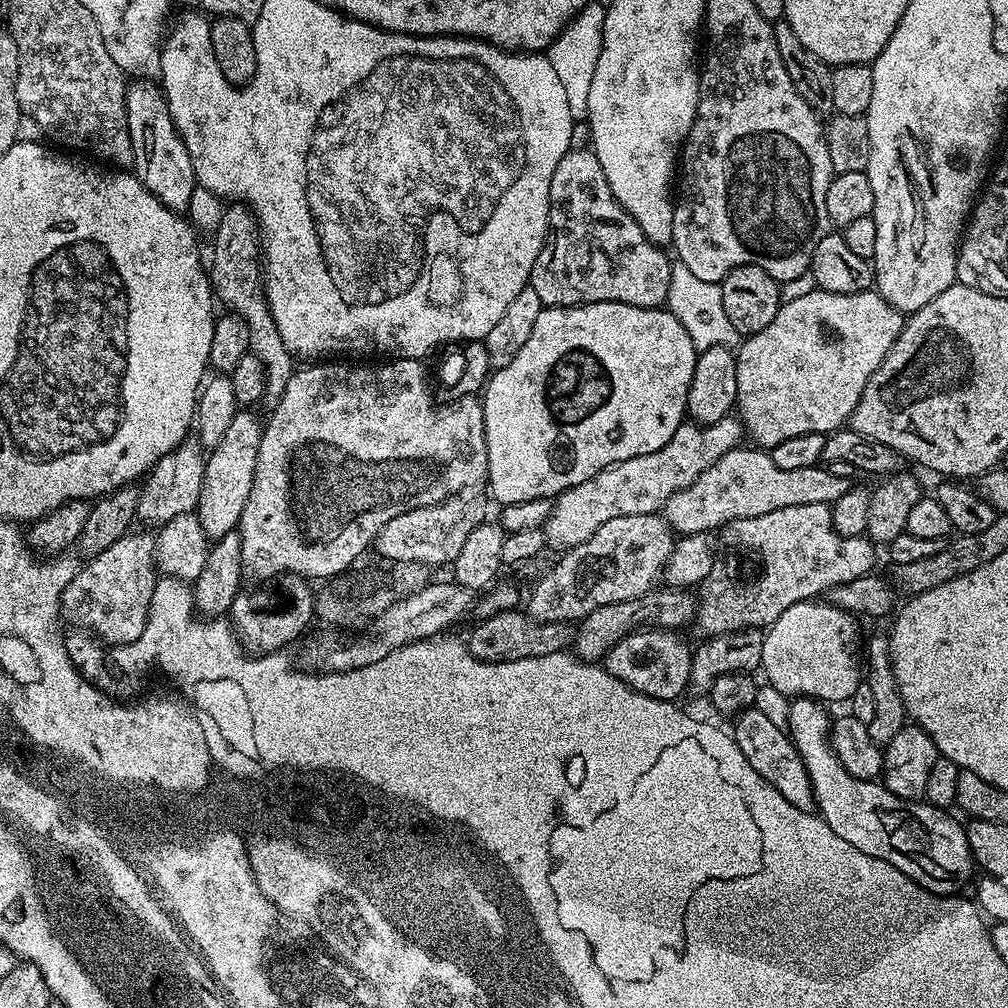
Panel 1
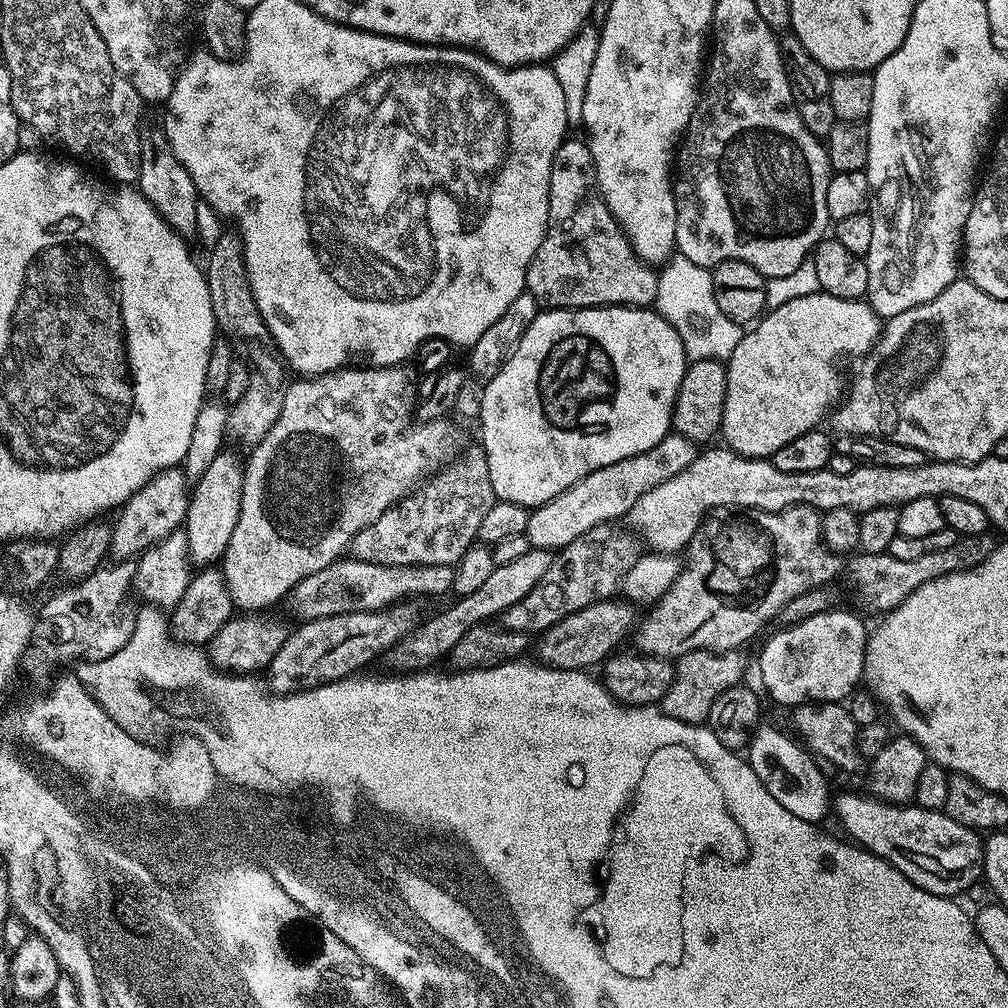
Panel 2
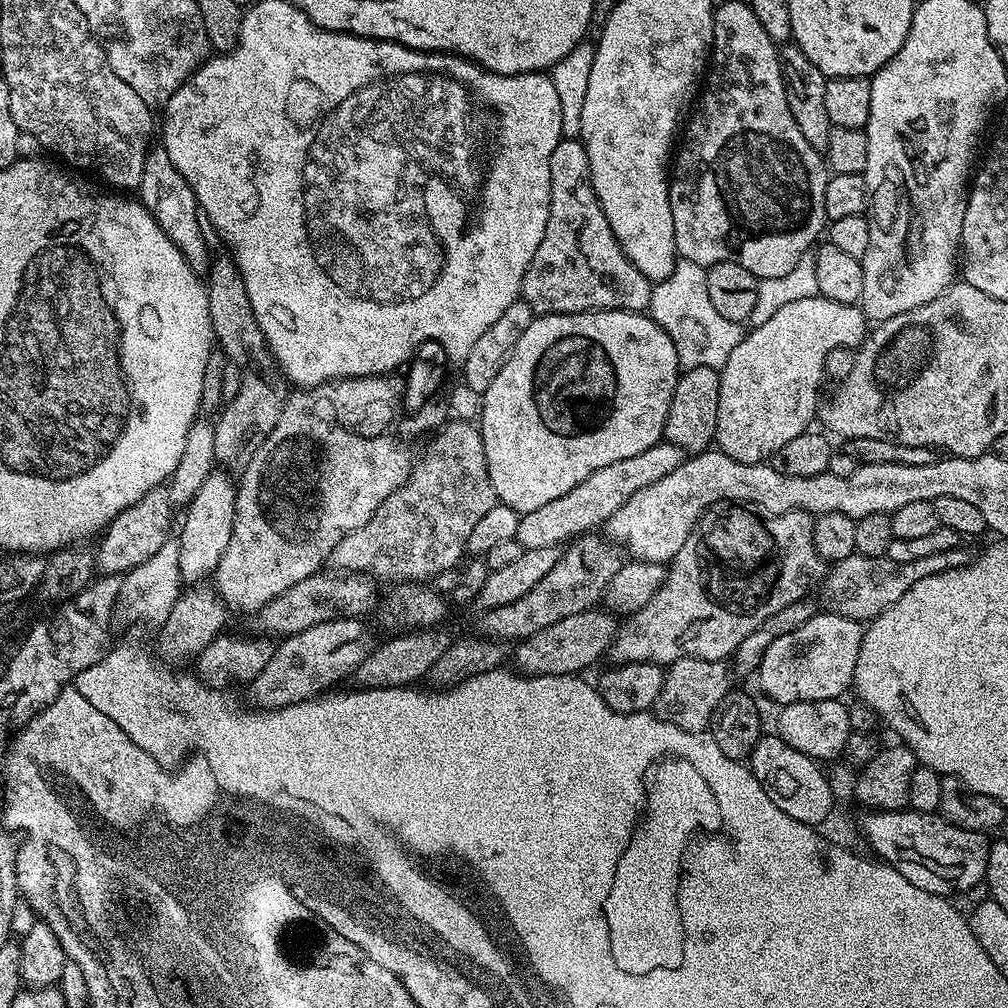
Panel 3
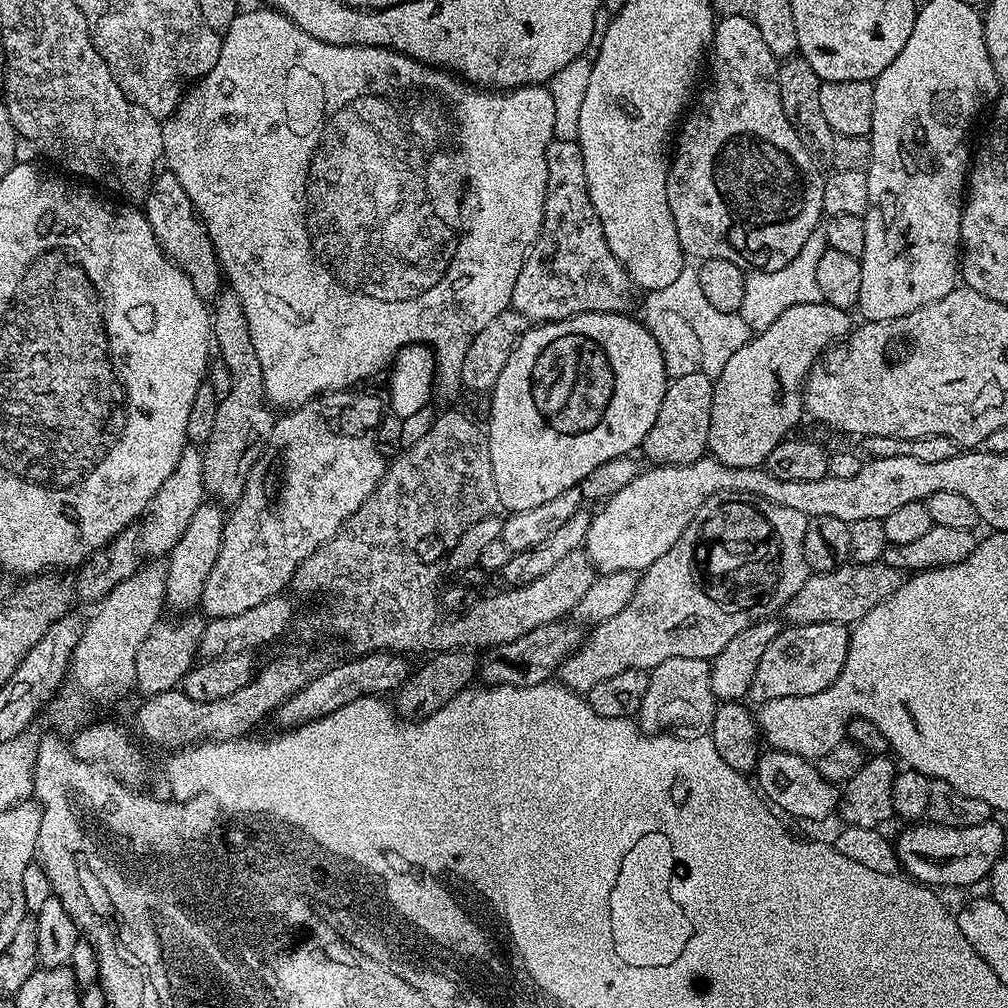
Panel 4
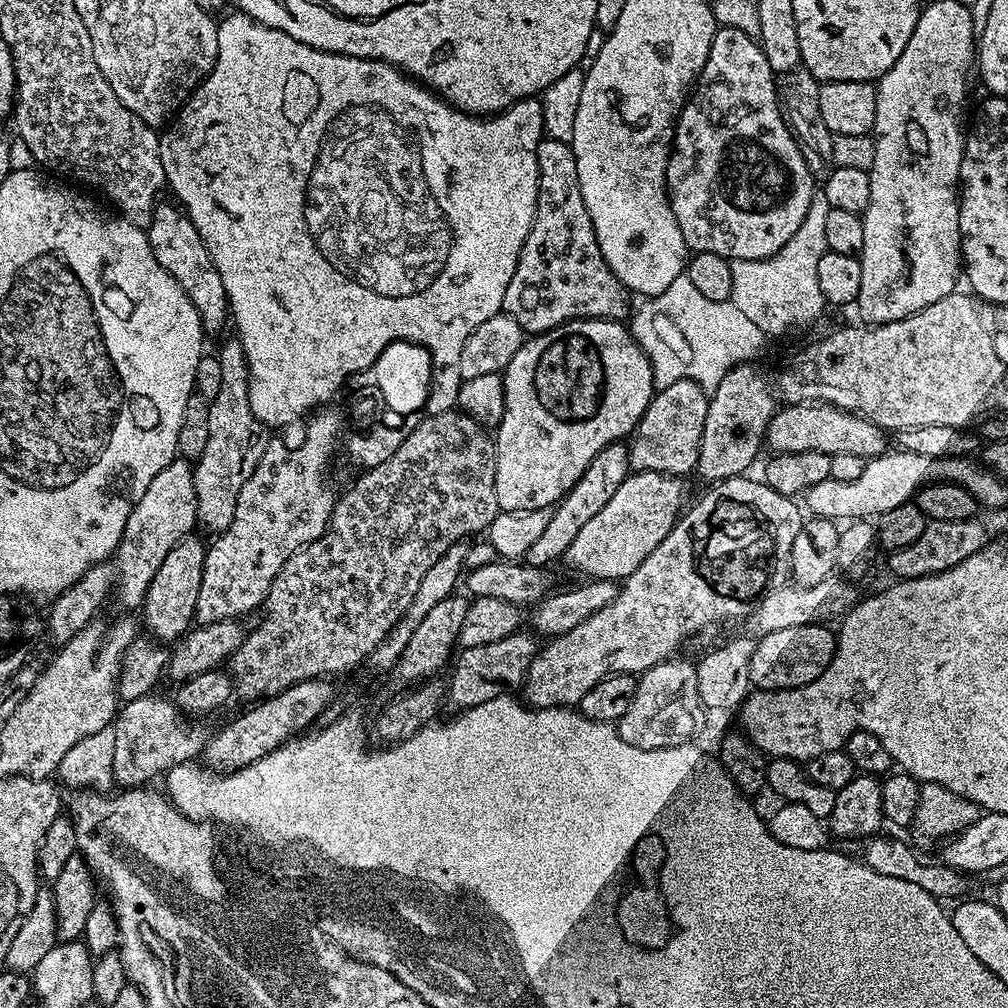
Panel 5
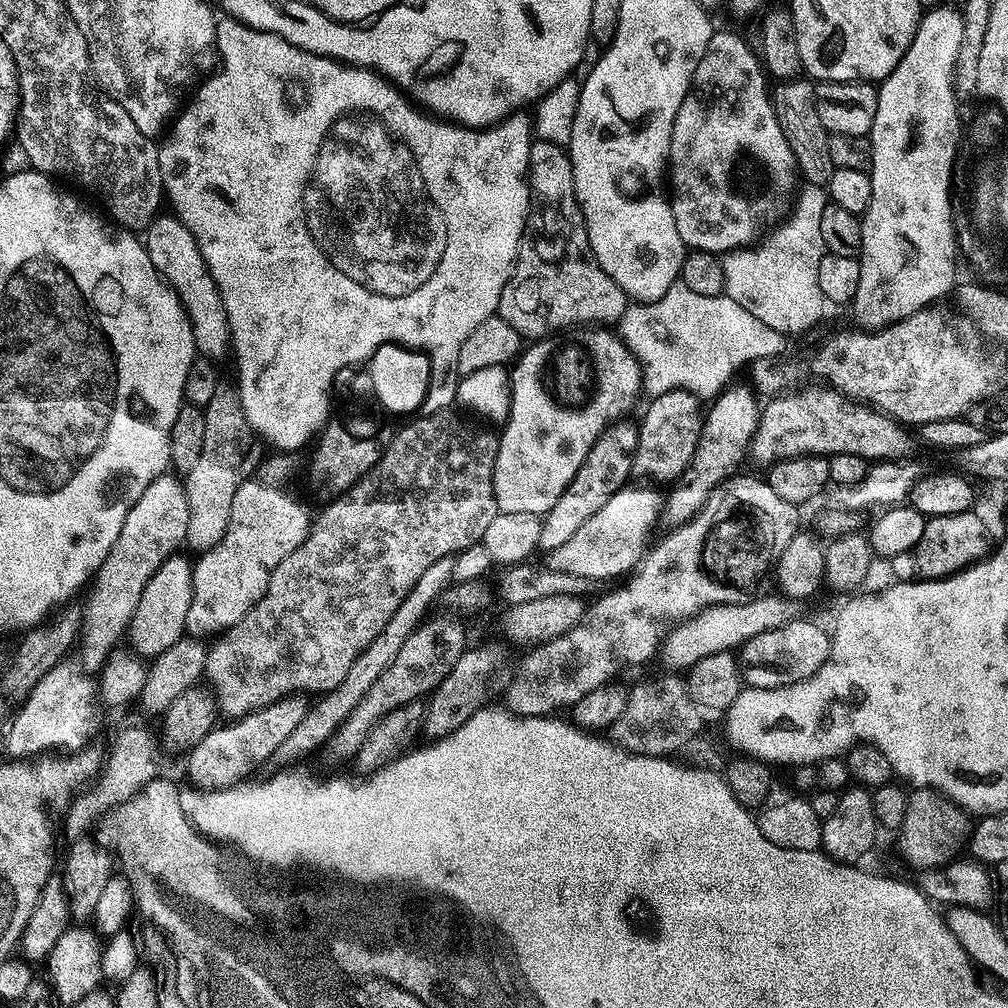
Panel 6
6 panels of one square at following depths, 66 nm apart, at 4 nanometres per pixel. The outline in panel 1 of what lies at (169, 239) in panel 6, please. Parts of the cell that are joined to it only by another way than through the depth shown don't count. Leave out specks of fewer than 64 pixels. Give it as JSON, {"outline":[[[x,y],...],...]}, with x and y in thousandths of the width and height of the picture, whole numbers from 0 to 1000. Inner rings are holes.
{"outline":[[[147,77],[132,78],[127,83],[125,109],[133,149],[133,174],[142,181],[145,188],[149,188],[149,192],[153,192],[171,210],[186,211],[188,196],[196,186],[194,174],[188,153],[185,153],[185,145],[173,125],[173,117],[169,115],[167,96],[163,94],[160,84]]]}

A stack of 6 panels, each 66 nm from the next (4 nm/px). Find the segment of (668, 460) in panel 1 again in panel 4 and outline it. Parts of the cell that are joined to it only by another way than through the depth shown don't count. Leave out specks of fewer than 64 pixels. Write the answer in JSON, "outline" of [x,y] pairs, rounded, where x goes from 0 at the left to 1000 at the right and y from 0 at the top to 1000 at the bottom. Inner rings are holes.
{"outline":[[[626,451],[614,452],[605,458],[594,460],[584,470],[577,483],[572,482],[562,486],[558,490],[554,490],[554,494],[546,494],[546,498],[538,498],[538,502],[529,502],[527,506],[504,508],[499,513],[500,521],[498,522],[496,535],[500,536],[502,542],[506,542],[509,550],[521,548],[538,538],[542,538],[542,534],[546,534],[546,530],[550,530],[550,526],[554,526],[554,522],[558,522],[571,508],[576,507],[578,500],[575,499],[578,498],[579,492],[583,496],[598,497],[600,494],[610,490],[613,486],[617,486],[617,482],[621,482],[621,478],[629,475],[637,467],[637,464],[636,461],[631,461],[627,455],[628,453]]]}

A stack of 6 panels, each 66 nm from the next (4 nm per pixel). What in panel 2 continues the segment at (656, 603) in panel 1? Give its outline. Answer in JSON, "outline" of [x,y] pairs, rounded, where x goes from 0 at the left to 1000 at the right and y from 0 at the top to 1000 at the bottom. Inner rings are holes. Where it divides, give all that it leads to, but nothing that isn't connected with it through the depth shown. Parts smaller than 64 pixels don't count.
{"outline":[[[619,593],[590,595],[585,601],[558,613],[558,617],[539,628],[540,640],[536,643],[535,654],[546,663],[558,665],[587,665],[590,659],[591,662],[598,660],[618,640],[615,638],[622,633],[623,626],[625,631],[632,622],[631,607],[632,600]]]}

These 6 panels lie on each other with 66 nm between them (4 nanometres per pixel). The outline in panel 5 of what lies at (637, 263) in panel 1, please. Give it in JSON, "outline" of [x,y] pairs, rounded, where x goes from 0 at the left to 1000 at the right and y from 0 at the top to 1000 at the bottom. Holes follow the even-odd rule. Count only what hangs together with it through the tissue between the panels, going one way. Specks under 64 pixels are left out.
{"outline":[[[537,138],[532,156],[534,157],[532,215],[516,249],[510,276],[506,276],[506,284],[502,284],[499,309],[503,310],[506,315],[510,315],[510,319],[514,319],[514,323],[518,323],[524,331],[544,329],[556,321],[580,315],[618,318],[625,310],[625,305],[623,306],[625,291],[609,272],[609,268],[601,264],[597,248],[593,248],[593,236],[589,236],[589,224],[585,220],[585,212],[581,212],[581,200],[577,200],[577,188],[573,185],[573,161],[569,161],[566,143]]]}

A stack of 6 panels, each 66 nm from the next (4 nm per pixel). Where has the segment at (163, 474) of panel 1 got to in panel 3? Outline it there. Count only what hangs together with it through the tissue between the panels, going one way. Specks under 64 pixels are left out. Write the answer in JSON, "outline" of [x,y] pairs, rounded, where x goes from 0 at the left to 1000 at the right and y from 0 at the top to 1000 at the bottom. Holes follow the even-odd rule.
{"outline":[[[160,482],[149,486],[137,498],[133,498],[133,502],[112,514],[101,529],[99,545],[96,543],[93,548],[96,568],[99,571],[122,572],[156,549],[169,536],[167,527],[171,524],[171,504],[173,497],[168,485]]]}

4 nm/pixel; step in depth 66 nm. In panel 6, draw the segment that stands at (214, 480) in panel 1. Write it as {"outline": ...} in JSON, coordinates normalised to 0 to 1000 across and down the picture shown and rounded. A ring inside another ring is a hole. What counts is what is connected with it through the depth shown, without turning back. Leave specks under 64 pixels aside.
{"outline":[[[182,550],[167,552],[165,558],[161,558],[161,562],[157,562],[153,573],[149,573],[149,577],[145,577],[145,585],[141,585],[141,593],[137,593],[137,601],[133,605],[131,615],[127,618],[125,628],[125,635],[128,635],[126,638],[134,650],[140,653],[154,653],[165,645],[169,645],[169,641],[173,641],[173,637],[184,634],[185,605],[188,603],[188,593],[190,592],[190,562],[191,557],[186,556]]]}

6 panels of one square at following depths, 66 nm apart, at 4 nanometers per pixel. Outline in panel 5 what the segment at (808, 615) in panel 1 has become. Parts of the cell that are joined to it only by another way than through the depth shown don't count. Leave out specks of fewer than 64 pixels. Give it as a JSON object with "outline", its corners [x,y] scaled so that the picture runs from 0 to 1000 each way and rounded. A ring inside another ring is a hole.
{"outline":[[[817,619],[788,621],[784,625],[768,625],[750,635],[750,644],[744,653],[744,676],[751,684],[773,687],[775,683],[794,683],[808,677],[819,665],[819,661],[829,648],[830,628]]]}

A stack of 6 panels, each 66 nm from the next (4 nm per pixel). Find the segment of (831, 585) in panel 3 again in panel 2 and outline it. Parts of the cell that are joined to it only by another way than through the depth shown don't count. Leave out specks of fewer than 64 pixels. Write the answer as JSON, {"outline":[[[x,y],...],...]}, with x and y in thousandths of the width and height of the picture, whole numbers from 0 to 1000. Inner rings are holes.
{"outline":[[[978,527],[969,532],[951,533],[946,542],[938,542],[938,546],[923,546],[923,550],[914,550],[912,554],[907,554],[907,558],[894,558],[881,547],[871,550],[853,548],[844,553],[845,575],[857,586],[857,595],[867,606],[880,609],[899,597],[899,593],[903,593],[903,589],[911,585],[911,581],[919,581],[919,577],[927,577],[927,573],[938,573],[938,569],[962,565],[970,562],[970,558],[978,558],[990,539],[989,533],[984,531],[983,527]]]}

